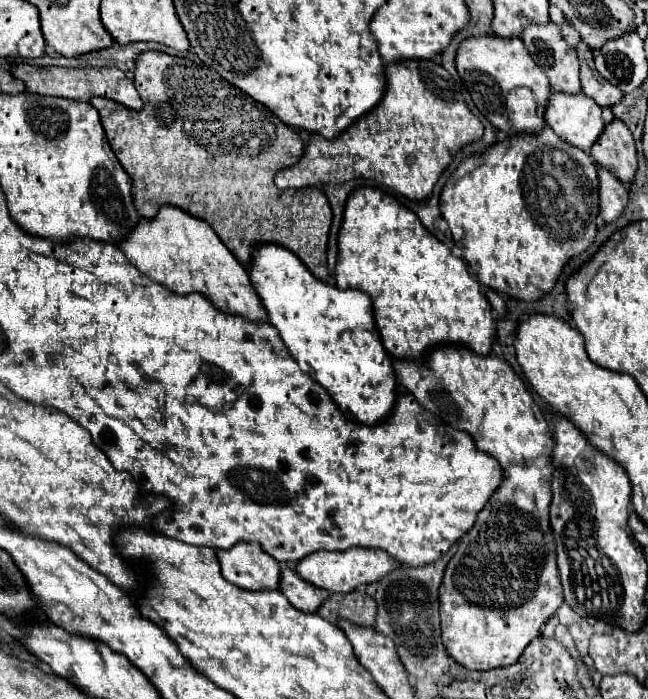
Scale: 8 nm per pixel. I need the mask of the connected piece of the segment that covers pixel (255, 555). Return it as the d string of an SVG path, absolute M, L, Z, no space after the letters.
M255 543L219 549L217 559L223 577L241 589L279 589L279 561Z

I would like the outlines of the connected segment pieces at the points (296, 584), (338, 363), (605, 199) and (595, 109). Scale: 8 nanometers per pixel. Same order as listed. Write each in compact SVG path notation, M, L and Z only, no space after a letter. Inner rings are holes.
M287 567L281 571L281 593L289 599L289 603L295 609L307 611L307 613L315 613L319 605L327 601L327 595L329 595L327 591L315 589L315 585L305 583L295 571Z
M279 245L255 247L249 277L301 371L329 391L347 419L377 425L391 415L397 397L395 371L375 331L371 299L363 291L341 291L319 281L299 257Z
M599 167L599 197L601 197L601 217L605 223L617 221L617 217L627 207L625 185L607 169Z
M551 93L547 111L547 125L569 145L591 151L593 143L605 129L605 121L601 117L601 107L591 101L587 95L567 95L567 93Z

